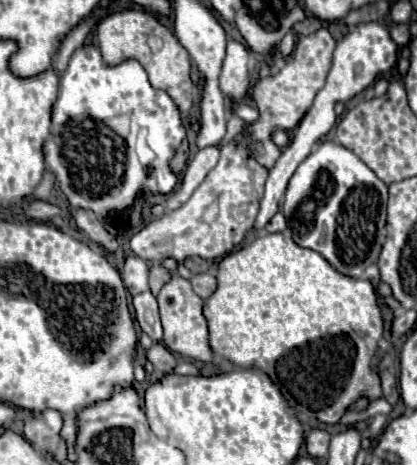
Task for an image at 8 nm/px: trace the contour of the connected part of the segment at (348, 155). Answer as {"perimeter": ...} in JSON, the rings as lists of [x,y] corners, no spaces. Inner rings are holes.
{"perimeter":[[[336,141],[320,143],[294,171],[288,181],[288,189],[282,203],[282,213],[286,217],[288,229],[296,245],[320,253],[338,273],[346,277],[362,277],[368,265],[378,261],[382,243],[386,239],[386,201],[388,185],[380,181],[374,171],[362,163],[350,149],[342,147]]]}

